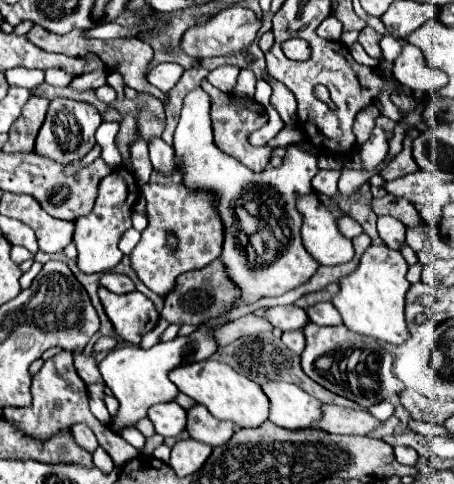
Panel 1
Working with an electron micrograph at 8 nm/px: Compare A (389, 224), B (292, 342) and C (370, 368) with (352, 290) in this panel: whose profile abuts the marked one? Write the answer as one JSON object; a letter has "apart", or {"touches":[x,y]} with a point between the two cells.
{"A":{"touches":[391,247]},"B":"apart","C":{"touches":[362,334]}}

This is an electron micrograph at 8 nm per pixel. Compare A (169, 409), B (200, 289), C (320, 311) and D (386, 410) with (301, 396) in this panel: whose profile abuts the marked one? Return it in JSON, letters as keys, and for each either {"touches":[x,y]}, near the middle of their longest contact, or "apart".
{"A":"apart","B":"apart","C":"apart","D":"apart"}

